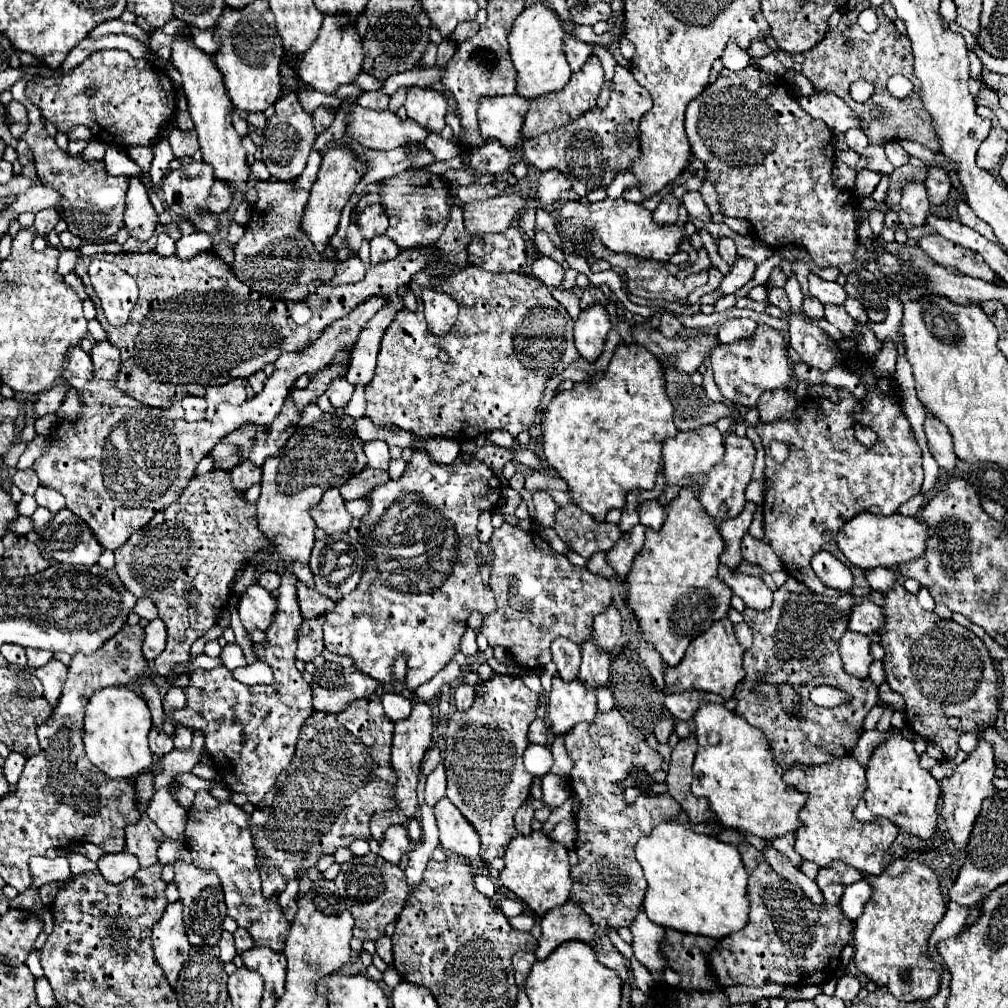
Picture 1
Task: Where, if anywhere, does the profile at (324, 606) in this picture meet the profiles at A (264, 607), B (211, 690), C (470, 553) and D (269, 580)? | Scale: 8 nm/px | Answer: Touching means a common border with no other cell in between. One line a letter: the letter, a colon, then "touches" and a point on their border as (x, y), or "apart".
A: apart
B: touches (297, 602)
C: touches (330, 611)
D: apart

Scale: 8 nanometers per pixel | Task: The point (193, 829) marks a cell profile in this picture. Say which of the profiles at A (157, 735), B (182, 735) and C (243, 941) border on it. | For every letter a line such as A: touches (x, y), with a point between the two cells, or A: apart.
A: apart
B: apart
C: touches (248, 934)

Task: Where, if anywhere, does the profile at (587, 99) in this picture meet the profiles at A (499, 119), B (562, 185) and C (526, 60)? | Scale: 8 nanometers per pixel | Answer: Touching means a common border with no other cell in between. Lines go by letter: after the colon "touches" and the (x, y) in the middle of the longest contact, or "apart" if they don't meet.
A: touches (524, 120)
B: apart
C: touches (553, 92)

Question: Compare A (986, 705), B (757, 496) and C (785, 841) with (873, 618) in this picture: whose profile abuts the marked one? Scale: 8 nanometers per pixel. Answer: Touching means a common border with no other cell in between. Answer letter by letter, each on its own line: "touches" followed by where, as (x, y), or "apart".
A: touches (883, 619)
B: apart
C: apart

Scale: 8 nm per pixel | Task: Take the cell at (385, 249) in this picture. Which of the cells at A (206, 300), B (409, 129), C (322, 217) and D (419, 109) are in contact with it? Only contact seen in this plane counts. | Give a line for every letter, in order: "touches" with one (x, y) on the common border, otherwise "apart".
A: touches (387, 260)
B: apart
C: apart
D: apart

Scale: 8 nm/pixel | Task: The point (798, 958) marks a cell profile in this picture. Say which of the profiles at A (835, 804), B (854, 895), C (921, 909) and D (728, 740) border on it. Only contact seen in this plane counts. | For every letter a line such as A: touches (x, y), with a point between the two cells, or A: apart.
A: touches (845, 865)
B: touches (841, 898)
C: touches (852, 931)
D: touches (731, 827)

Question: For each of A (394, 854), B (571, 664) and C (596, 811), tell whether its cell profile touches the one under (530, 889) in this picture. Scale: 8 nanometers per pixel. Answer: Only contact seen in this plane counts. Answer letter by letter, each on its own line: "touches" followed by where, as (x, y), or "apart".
A: apart
B: apart
C: touches (571, 882)

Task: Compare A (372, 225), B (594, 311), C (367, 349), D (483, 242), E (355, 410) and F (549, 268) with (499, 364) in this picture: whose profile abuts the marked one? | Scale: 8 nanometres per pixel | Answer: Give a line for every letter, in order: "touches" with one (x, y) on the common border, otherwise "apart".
A: apart
B: touches (574, 341)
C: touches (380, 344)
D: touches (495, 272)
E: touches (365, 400)
F: touches (538, 280)

